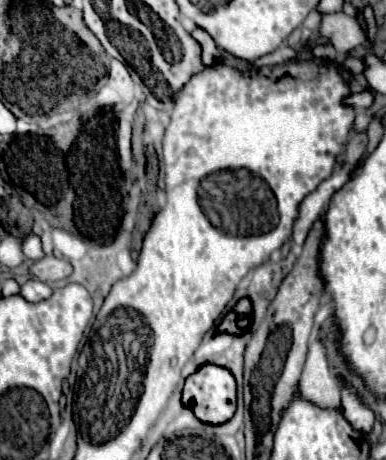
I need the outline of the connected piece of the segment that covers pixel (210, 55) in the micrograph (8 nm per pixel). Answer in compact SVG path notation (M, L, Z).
M195 28L193 30L193 34L191 34L199 44L201 44L201 50L203 50L203 64L205 66L211 66L217 58L219 58L219 48L217 48L217 44L213 42L213 38L205 32L205 30L201 30L201 28Z

